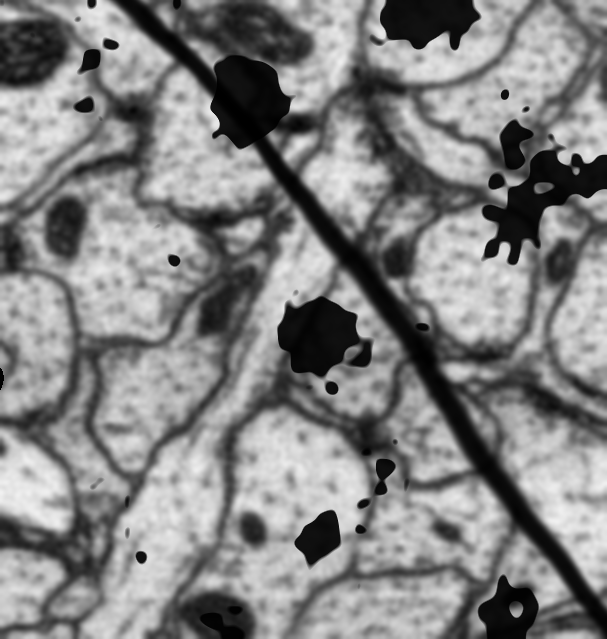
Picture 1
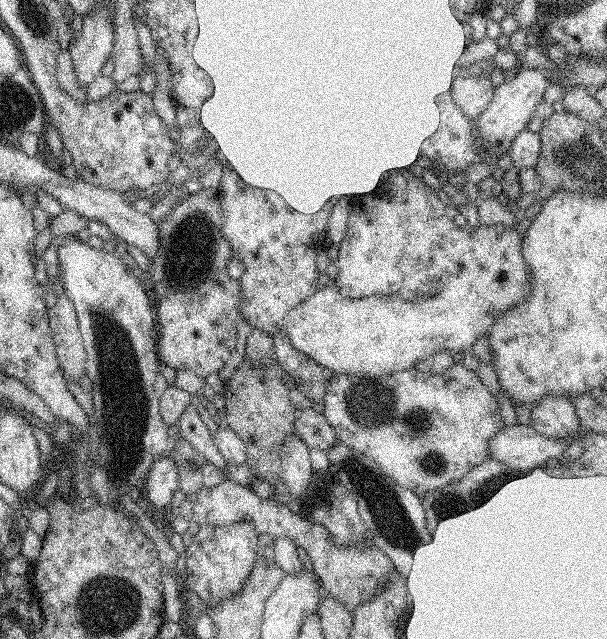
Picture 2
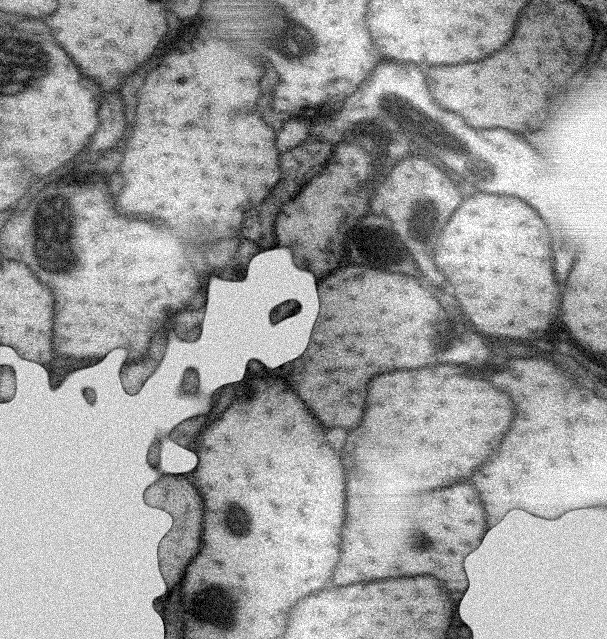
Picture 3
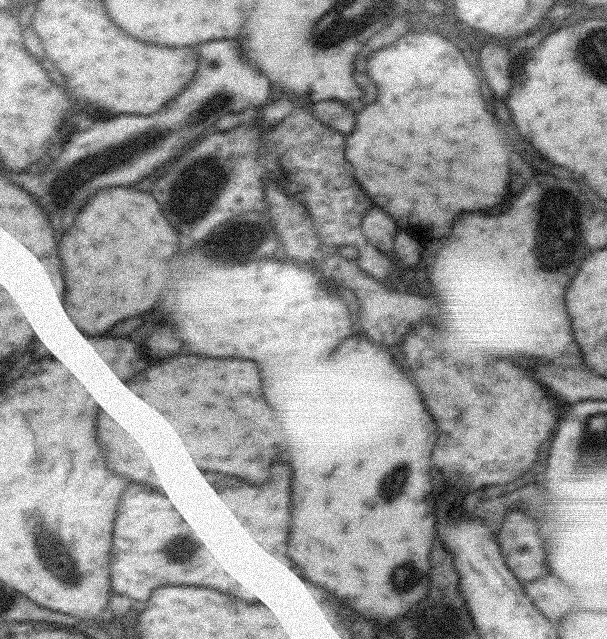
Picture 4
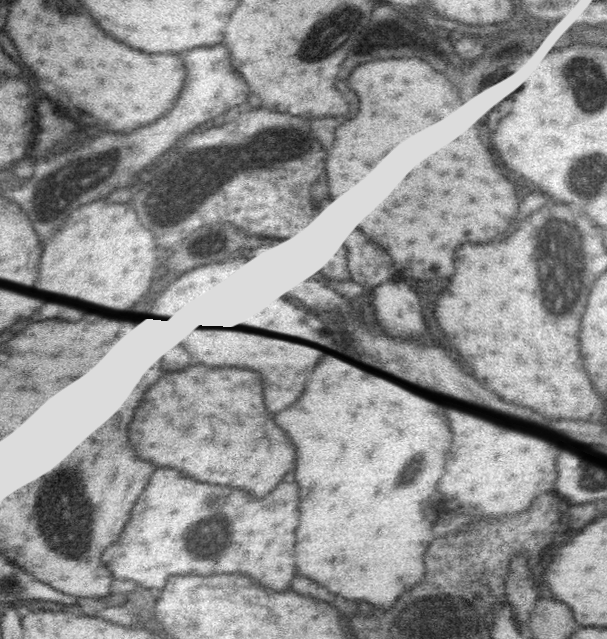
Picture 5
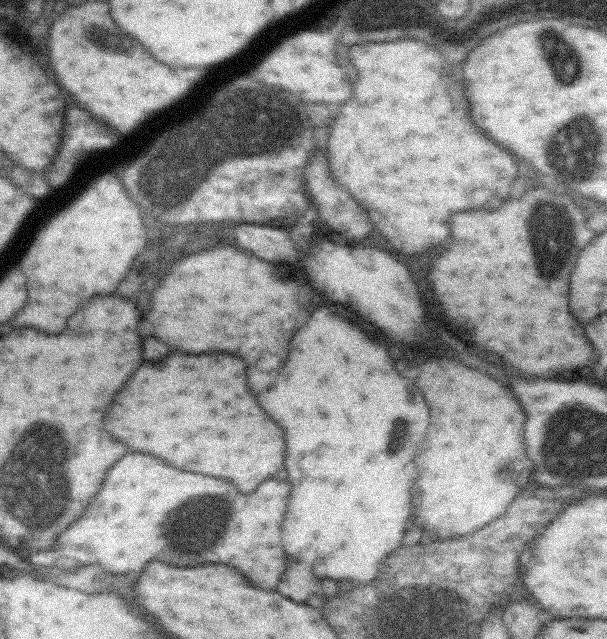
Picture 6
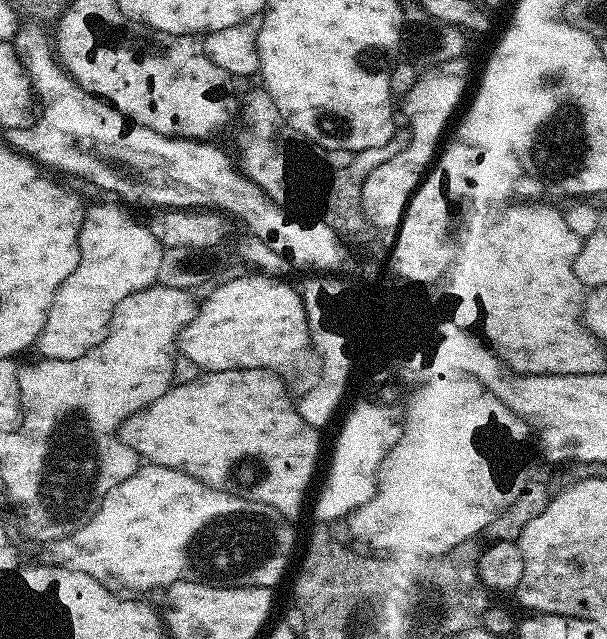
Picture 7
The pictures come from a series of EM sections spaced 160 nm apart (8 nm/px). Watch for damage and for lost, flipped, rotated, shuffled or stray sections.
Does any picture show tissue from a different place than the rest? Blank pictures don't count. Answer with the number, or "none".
2

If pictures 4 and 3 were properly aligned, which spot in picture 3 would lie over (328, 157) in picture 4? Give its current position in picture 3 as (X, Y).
(292, 170)

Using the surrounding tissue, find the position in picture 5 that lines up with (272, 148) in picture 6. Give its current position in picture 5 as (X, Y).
(279, 167)

